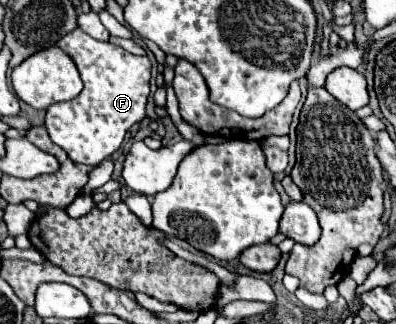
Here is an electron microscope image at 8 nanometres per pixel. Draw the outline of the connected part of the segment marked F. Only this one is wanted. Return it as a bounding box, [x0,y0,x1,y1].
[45,28,151,166]

